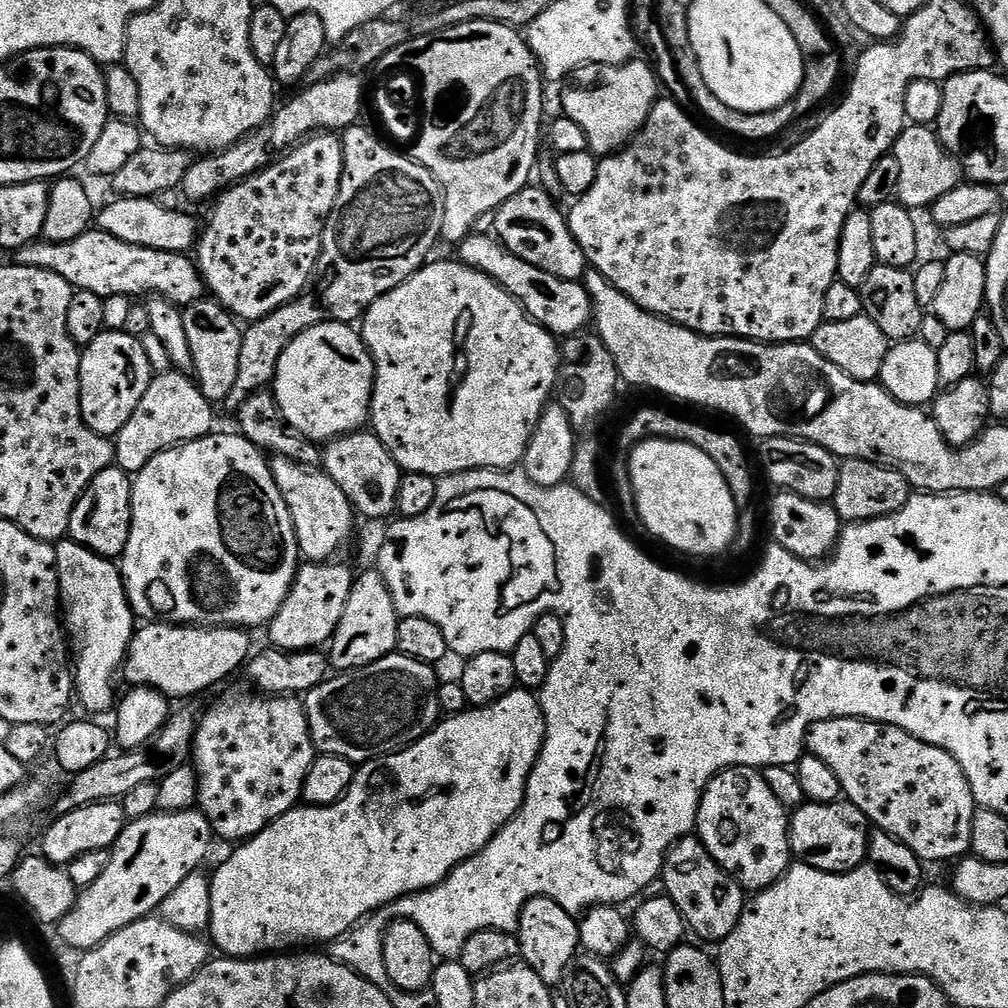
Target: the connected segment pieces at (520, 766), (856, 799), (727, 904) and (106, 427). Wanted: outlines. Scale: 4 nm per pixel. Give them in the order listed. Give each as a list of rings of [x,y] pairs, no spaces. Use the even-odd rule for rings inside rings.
[[[514,690],[506,694],[498,702],[488,704],[484,708],[469,707],[456,716],[441,719],[431,732],[427,732],[418,742],[400,752],[392,752],[389,756],[379,756],[376,760],[368,760],[355,769],[346,794],[338,802],[330,806],[297,806],[282,814],[274,822],[270,822],[257,836],[243,841],[232,852],[229,860],[220,864],[210,879],[210,940],[221,948],[228,958],[256,958],[261,954],[280,954],[285,950],[296,950],[299,944],[327,945],[351,932],[360,921],[382,906],[394,902],[403,896],[413,896],[427,888],[432,888],[451,874],[460,864],[464,864],[486,847],[499,832],[518,814],[524,804],[524,795],[530,774],[536,765],[538,754],[544,745],[544,715],[540,709],[541,701],[532,690]]]
[[[858,716],[814,722],[808,731],[806,748],[811,755],[822,758],[830,770],[834,770],[847,803],[858,806],[858,810],[866,814],[869,825],[910,846],[921,862],[956,862],[971,853],[970,826],[978,805],[962,766],[958,766],[946,750],[930,746],[901,728],[878,724],[875,720],[861,720]]]
[[[695,835],[684,837],[668,852],[664,860],[662,879],[665,893],[672,899],[674,906],[682,910],[682,918],[687,931],[697,936],[695,939],[709,940],[712,946],[719,945],[738,926],[746,903],[746,893],[736,879],[706,850],[706,846]]]
[[[124,331],[101,332],[80,357],[80,409],[86,426],[99,436],[117,436],[122,426],[130,422],[130,414],[138,410],[138,402],[142,402],[142,394],[146,394],[153,375],[146,350],[137,337]]]

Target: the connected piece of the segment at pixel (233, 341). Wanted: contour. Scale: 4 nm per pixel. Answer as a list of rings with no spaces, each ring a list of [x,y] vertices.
[[[205,298],[183,309],[187,341],[193,355],[192,372],[203,396],[213,402],[227,401],[238,379],[238,354],[242,351],[242,328],[227,308]]]

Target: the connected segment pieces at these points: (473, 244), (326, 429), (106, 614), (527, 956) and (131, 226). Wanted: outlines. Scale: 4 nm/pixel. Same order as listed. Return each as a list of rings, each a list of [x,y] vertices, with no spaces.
[[[470,235],[460,241],[458,251],[461,264],[485,272],[491,280],[502,285],[524,311],[553,336],[567,338],[585,331],[593,323],[592,299],[581,281],[554,278],[554,274],[546,274],[546,270],[538,270],[538,266],[522,262],[522,258],[507,252],[504,245],[491,235]]]
[[[328,320],[286,346],[278,362],[274,395],[280,416],[291,428],[308,440],[327,442],[361,431],[369,423],[375,381],[376,367],[363,335],[351,324]]]
[[[70,538],[59,541],[55,545],[55,550],[62,623],[70,645],[70,656],[74,661],[74,692],[78,697],[78,704],[81,704],[88,714],[111,713],[118,700],[118,692],[112,687],[116,684],[116,676],[118,680],[121,675],[124,659],[128,657],[128,647],[132,644],[132,637],[138,627],[137,617],[132,615],[132,607],[124,589],[124,577],[109,557],[94,554]]]
[[[539,896],[526,902],[524,911],[520,914],[518,939],[523,963],[527,964],[530,970],[534,970],[534,974],[538,974],[538,978],[542,978],[542,982],[556,986],[563,981],[568,967],[578,955],[580,925],[577,917],[562,910],[562,906],[558,906],[558,902],[545,896]]]
[[[116,198],[109,208],[99,209],[94,220],[95,227],[106,234],[114,234],[114,238],[122,238],[122,242],[130,242],[134,246],[146,246],[150,250],[178,252],[188,254],[196,247],[198,239],[198,220],[187,216],[184,212],[175,212],[172,208],[163,208],[160,202],[152,198]]]

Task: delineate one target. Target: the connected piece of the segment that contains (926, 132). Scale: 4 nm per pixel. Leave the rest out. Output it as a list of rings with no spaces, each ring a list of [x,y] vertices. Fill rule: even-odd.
[[[914,124],[905,127],[892,146],[891,155],[898,162],[898,190],[896,200],[909,210],[931,209],[942,194],[950,194],[961,183],[962,173],[956,159],[942,146],[939,135],[931,127]]]

